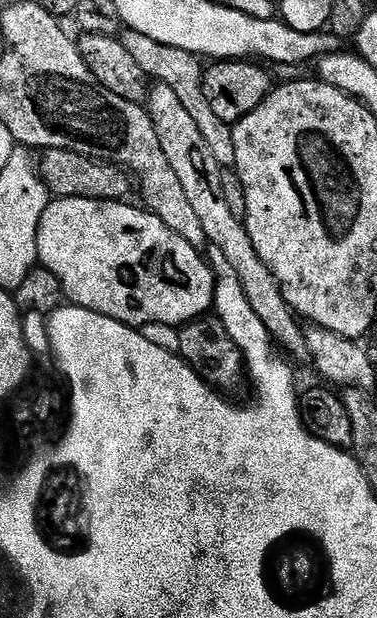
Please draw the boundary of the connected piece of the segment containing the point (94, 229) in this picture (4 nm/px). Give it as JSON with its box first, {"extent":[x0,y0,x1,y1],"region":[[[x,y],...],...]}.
{"extent":[37,197,216,327],"region":[[[60,197],[58,199],[52,200],[50,204],[48,204],[47,210],[45,211],[45,215],[41,215],[41,223],[39,224],[39,230],[37,231],[37,251],[39,252],[38,264],[42,266],[42,268],[48,269],[49,271],[53,271],[53,275],[57,275],[57,279],[61,279],[61,287],[63,288],[64,298],[66,298],[66,300],[70,302],[70,304],[76,305],[77,307],[81,307],[82,309],[88,309],[89,311],[93,311],[97,315],[105,315],[109,319],[117,319],[121,323],[125,323],[126,325],[132,327],[142,327],[148,325],[149,323],[165,323],[166,325],[182,327],[189,324],[190,321],[196,321],[199,317],[208,316],[208,314],[212,312],[211,305],[214,306],[216,304],[216,279],[206,256],[204,256],[204,254],[200,252],[200,250],[194,249],[194,247],[185,239],[181,239],[181,235],[177,235],[172,229],[170,229],[169,227],[165,227],[165,223],[161,223],[161,219],[157,216],[157,214],[150,212],[143,207],[138,207],[139,209],[134,209],[133,206],[127,204],[131,203],[124,203],[123,201],[94,201],[93,199],[81,199],[80,197]]]}

